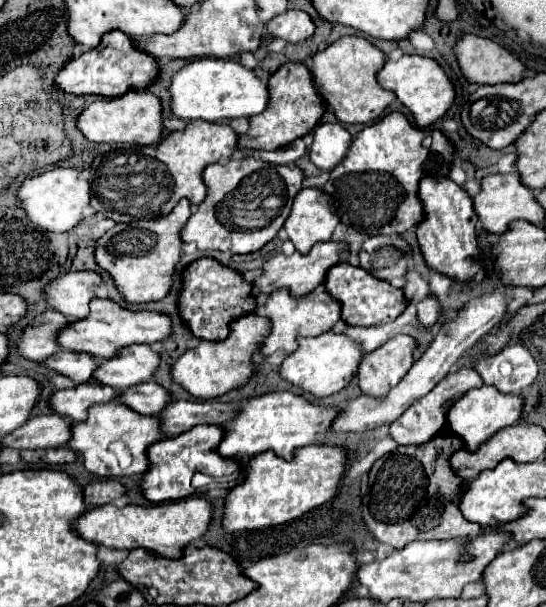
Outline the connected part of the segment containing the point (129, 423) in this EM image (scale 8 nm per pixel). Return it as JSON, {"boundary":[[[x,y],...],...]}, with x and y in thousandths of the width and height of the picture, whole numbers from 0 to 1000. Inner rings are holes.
{"boundary":[[[201,661],[187,667],[168,667],[161,677],[161,690],[150,697],[132,697],[132,723],[125,736],[154,753],[154,769],[165,779],[176,779],[183,786],[220,786],[220,783],[245,783],[264,779],[275,769],[271,756],[271,736],[293,723],[304,720],[297,713],[297,703],[289,700],[289,687],[267,687],[260,680],[245,680],[234,667],[223,667],[220,661]],[[227,727],[242,746],[242,766],[234,773],[220,773],[212,750],[198,740],[201,730]]]}

